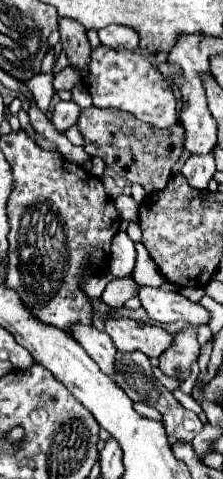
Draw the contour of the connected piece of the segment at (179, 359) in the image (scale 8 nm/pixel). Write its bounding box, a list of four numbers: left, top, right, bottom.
[159,326,199,380]

